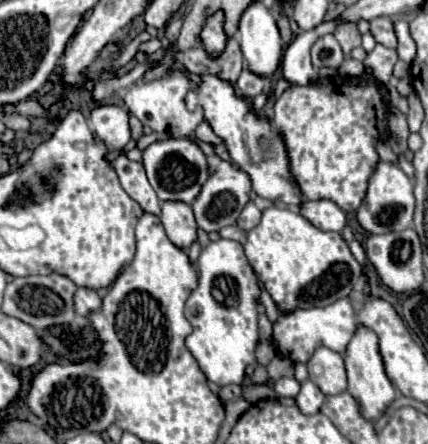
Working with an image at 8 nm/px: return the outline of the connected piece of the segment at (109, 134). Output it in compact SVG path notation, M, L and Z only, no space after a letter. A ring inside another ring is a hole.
M102 104L90 112L90 128L96 138L104 140L110 148L124 148L130 138L130 114L116 104Z

